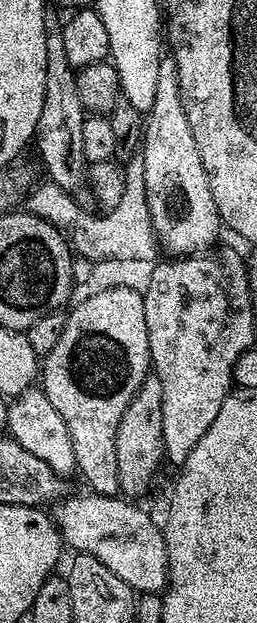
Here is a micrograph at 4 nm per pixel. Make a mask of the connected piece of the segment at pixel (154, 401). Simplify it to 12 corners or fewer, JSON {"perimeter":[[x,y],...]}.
{"perimeter":[[145,377],[119,422],[115,462],[129,498],[166,463],[163,386]]}

